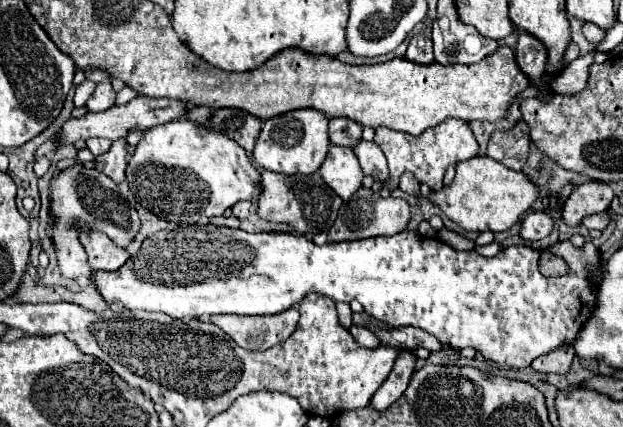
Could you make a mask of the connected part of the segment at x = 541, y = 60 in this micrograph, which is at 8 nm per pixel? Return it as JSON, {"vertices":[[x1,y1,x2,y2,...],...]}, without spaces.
{"vertices":[[519,35,519,43,515,49,515,55,523,67,523,71,531,77,533,85,539,85,541,89,547,89,545,83,541,83,541,75,547,67,547,47,533,35]]}

